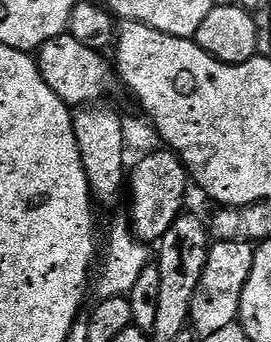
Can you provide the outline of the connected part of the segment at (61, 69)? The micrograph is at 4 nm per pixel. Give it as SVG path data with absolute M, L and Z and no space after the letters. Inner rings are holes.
M70 32L60 37L51 37L37 50L37 64L45 83L69 107L82 107L102 102L117 86L117 70L110 60L103 61L104 54L90 49L71 36Z

